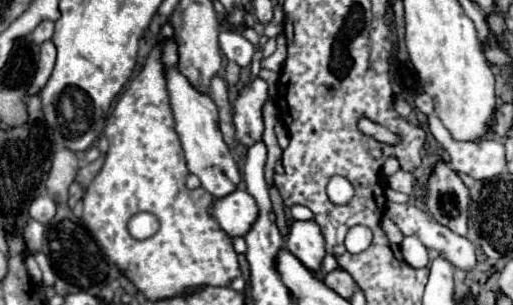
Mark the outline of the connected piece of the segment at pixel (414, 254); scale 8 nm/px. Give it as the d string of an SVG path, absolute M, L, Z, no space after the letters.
M404 237L400 247L402 247L402 255L404 255L408 265L412 265L412 267L426 267L430 263L428 249L420 243L418 237Z

